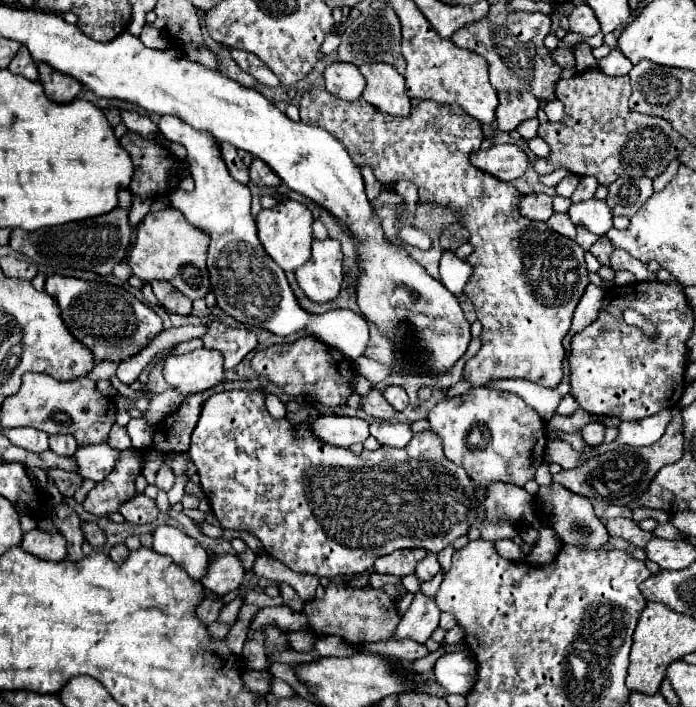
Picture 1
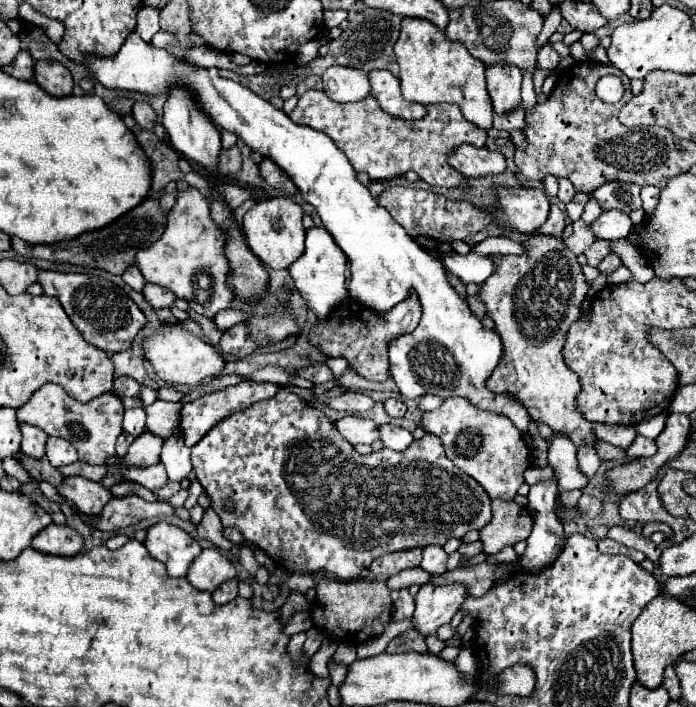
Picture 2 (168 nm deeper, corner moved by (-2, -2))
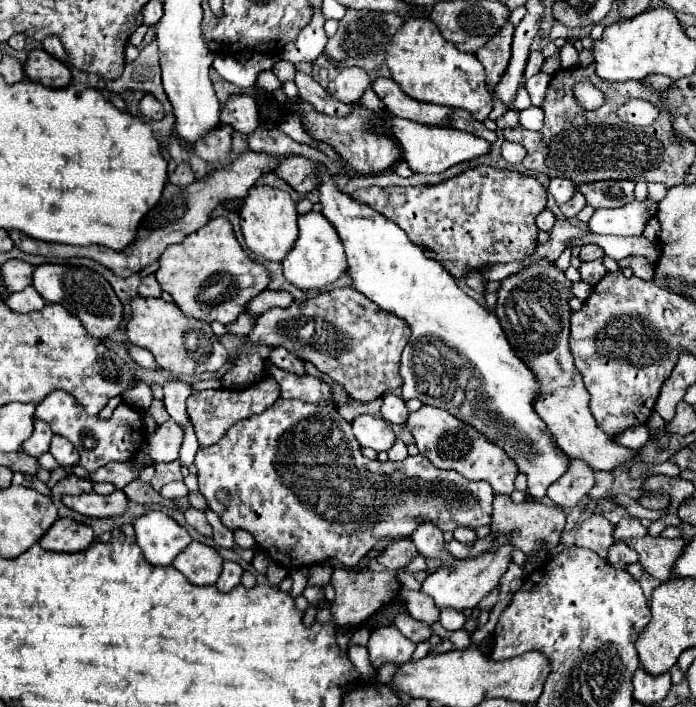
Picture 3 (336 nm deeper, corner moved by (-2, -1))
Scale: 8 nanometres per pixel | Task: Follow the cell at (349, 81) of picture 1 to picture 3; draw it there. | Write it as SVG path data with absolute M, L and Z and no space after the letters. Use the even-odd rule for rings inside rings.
M350 67L350 69L340 71L336 75L336 79L332 79L328 83L326 91L334 99L352 105L352 103L356 103L364 95L364 91L370 87L370 83L372 83L372 79L370 79L370 75L364 69Z

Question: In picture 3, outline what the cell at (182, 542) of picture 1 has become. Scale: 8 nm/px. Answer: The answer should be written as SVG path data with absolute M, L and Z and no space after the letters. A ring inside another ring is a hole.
M150 511L134 519L134 531L144 557L158 567L172 565L172 561L192 543L190 533L162 511Z

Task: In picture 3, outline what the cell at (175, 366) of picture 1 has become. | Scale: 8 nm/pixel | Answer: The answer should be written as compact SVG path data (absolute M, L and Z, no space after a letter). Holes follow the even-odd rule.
M136 297L130 305L132 321L126 327L128 339L138 347L148 349L164 371L170 371L180 377L202 375L206 371L218 371L228 361L226 349L220 345L218 337L212 333L206 321L186 317L178 309L178 305L166 303L164 299Z

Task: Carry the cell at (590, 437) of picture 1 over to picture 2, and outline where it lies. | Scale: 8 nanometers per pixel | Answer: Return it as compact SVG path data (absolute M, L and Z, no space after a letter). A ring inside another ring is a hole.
M580 446L578 448L578 468L586 478L592 478L598 472L600 458L596 454L596 448L590 446Z

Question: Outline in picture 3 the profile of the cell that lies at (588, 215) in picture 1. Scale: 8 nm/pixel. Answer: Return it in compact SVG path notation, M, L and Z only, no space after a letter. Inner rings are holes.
M650 197L616 209L598 209L588 221L588 227L602 235L640 235L648 221L648 213L656 213L656 201Z

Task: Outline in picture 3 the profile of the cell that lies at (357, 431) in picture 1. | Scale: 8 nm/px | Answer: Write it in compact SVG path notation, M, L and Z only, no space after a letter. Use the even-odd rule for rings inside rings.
M358 415L352 421L352 433L360 447L370 447L374 451L388 451L396 439L390 423L372 415Z

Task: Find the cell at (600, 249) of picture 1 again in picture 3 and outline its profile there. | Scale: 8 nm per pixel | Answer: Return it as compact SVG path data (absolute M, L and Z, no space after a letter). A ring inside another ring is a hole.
M584 245L580 249L580 259L582 261L594 261L594 259L602 259L604 257L604 249L598 245Z

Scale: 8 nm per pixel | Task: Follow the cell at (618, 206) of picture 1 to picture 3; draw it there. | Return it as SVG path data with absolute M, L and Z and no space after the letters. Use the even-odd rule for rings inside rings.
M598 181L590 185L580 185L578 191L586 197L588 205L594 209L626 205L634 199L634 181Z

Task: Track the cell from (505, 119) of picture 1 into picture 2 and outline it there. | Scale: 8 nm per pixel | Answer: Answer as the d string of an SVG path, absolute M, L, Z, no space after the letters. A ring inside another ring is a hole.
M514 64L486 66L486 88L494 104L494 112L504 114L522 104L520 98L522 72Z

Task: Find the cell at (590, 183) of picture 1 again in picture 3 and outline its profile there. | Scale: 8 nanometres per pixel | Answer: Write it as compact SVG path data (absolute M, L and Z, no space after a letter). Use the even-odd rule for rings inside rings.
M576 191L574 197L560 207L560 211L562 211L562 215L564 215L566 219L572 219L572 217L576 217L576 215L584 209L584 205L586 205L586 199L582 197L582 193Z

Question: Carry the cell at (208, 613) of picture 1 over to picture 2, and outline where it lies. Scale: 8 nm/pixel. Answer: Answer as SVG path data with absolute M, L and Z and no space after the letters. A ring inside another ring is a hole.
M238 576L232 578L230 582L224 582L224 586L216 588L212 592L212 598L214 598L214 604L220 606L220 604L226 604L230 600L234 600L238 596Z

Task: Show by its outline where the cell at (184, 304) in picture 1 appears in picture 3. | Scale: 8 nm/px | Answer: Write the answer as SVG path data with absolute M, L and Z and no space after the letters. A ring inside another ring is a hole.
M148 275L148 277L144 277L142 279L142 283L140 283L140 295L142 297L162 297L162 287L158 285L158 281L156 281L156 277L154 275Z

